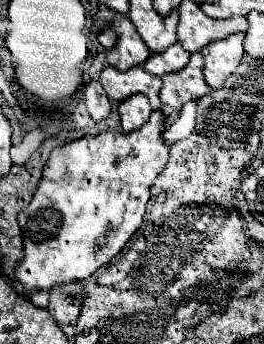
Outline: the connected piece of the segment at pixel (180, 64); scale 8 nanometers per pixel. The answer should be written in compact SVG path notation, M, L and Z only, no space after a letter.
M179 43L171 45L167 51L163 53L153 53L149 57L149 61L145 61L141 67L151 73L151 75L157 75L157 77L163 77L167 73L177 73L181 71L187 63L189 63L189 57L191 53L185 51Z

